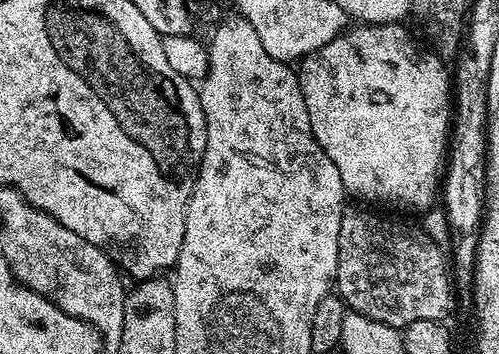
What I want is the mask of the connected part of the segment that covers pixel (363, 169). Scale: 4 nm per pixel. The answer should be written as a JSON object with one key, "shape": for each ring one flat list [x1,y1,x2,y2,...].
{"shape":[[401,23,353,25,335,36,327,45,323,45,323,49,315,49,315,53,300,60,299,78,303,101,311,117,311,133,315,141,319,141,323,153,331,157,335,169,339,169,339,177,343,177,346,192,352,198,354,195,365,203,385,202,398,207,401,211,424,213,438,202,439,184,443,179,443,164,447,159,447,144,451,138,451,71,438,55,426,49,420,42,418,43,409,36,408,29]]}

